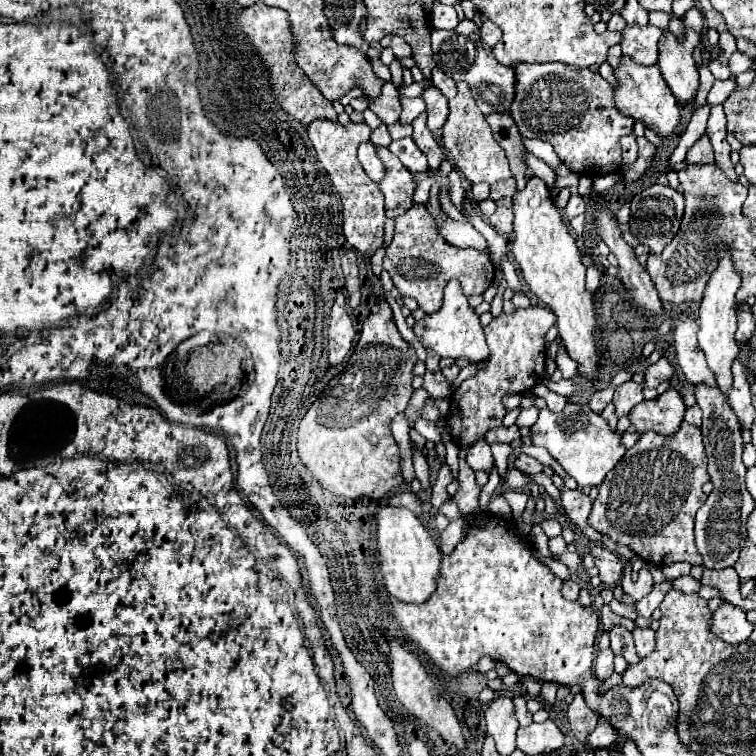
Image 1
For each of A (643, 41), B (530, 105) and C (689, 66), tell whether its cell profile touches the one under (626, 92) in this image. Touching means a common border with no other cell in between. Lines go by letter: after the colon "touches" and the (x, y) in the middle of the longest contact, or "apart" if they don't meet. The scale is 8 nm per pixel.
A: touches (639, 63)
B: touches (620, 109)
C: touches (667, 85)

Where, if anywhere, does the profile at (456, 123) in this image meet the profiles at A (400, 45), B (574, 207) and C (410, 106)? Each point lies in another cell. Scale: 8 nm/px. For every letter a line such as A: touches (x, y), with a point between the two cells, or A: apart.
A: apart
B: apart
C: apart

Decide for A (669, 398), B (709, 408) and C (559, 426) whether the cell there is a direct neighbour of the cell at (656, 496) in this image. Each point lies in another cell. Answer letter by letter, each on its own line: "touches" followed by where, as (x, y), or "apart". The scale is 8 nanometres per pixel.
A: touches (663, 433)
B: touches (694, 534)
C: touches (612, 468)

